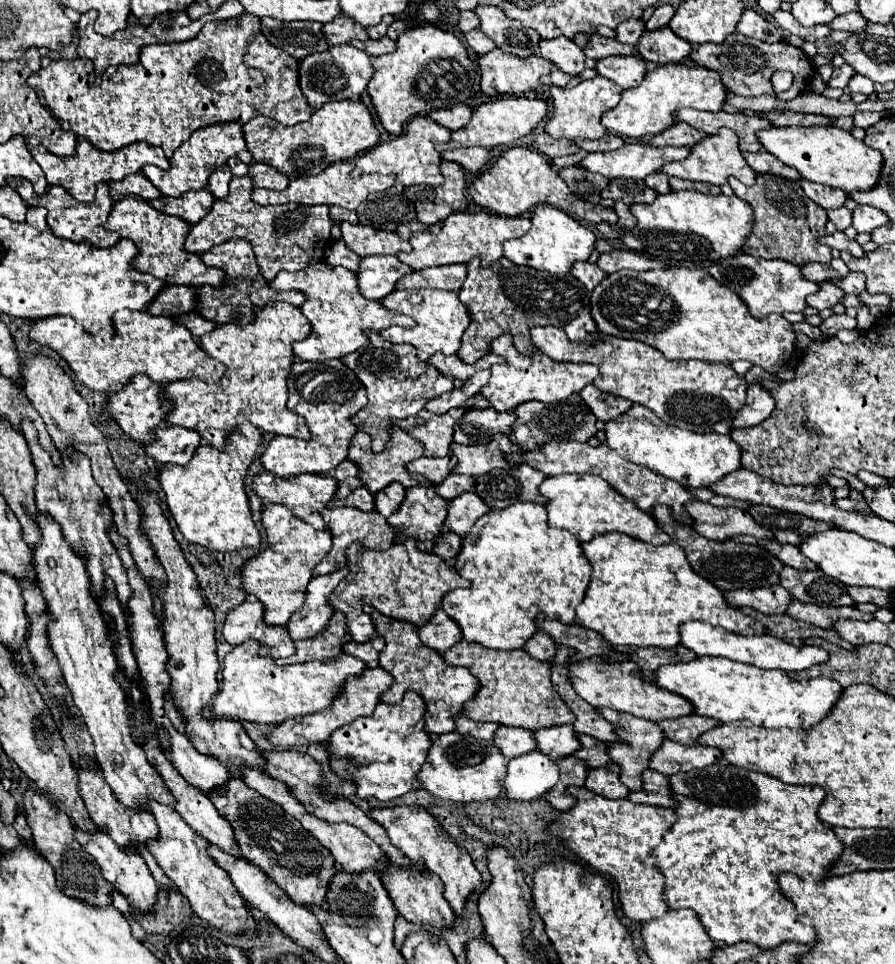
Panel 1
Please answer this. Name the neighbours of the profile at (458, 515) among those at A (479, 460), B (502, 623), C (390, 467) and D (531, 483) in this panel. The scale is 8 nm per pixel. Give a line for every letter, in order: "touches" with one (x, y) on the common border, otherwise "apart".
A: apart
B: touches (475, 522)
C: apart
D: touches (483, 500)

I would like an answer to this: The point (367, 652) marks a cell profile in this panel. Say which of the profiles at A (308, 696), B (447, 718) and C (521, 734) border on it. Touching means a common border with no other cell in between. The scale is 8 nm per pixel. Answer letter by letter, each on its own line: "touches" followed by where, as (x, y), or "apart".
A: touches (357, 658)
B: touches (383, 648)
C: apart

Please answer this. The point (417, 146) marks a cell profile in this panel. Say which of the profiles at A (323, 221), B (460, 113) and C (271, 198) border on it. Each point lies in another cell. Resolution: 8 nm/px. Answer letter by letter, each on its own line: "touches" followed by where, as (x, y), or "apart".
A: apart
B: touches (440, 123)
C: touches (372, 173)

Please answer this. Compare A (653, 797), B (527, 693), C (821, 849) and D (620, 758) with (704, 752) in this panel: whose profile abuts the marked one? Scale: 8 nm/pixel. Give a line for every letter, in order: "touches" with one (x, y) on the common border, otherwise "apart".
A: touches (658, 772)
B: apart
C: touches (697, 768)
D: touches (655, 752)

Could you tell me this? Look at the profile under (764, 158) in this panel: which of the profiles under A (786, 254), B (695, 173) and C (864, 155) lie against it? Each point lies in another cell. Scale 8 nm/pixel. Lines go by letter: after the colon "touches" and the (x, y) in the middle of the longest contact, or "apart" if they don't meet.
A: touches (779, 176)
B: touches (749, 164)
C: touches (783, 162)

